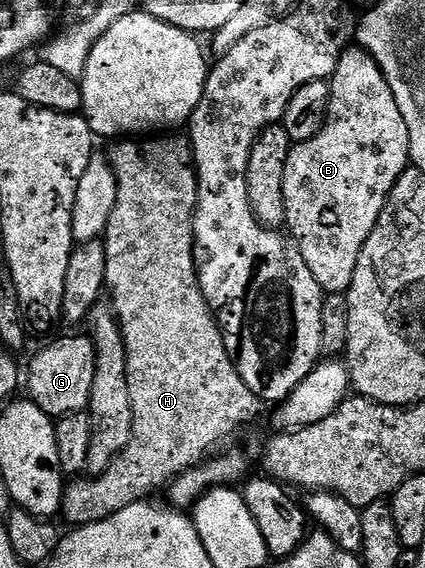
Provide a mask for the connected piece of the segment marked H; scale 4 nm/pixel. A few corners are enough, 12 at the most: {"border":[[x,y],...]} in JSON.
{"border":[[125,138],[103,243],[131,442],[69,526],[168,489],[261,416],[193,261],[197,169]]}

